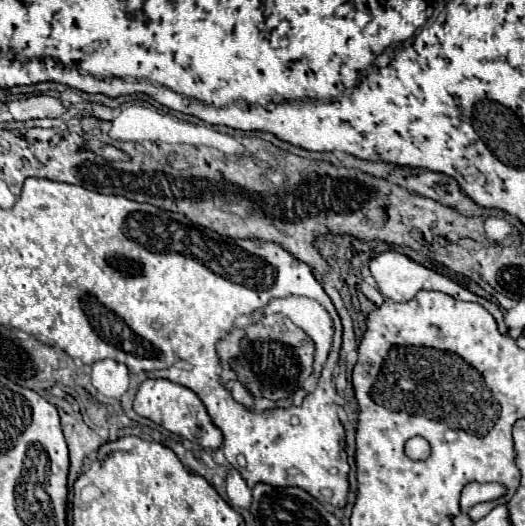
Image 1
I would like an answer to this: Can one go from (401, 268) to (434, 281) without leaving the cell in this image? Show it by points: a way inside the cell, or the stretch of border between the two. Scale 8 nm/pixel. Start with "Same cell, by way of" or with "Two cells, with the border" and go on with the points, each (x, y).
Same cell, by way of (420, 273)

